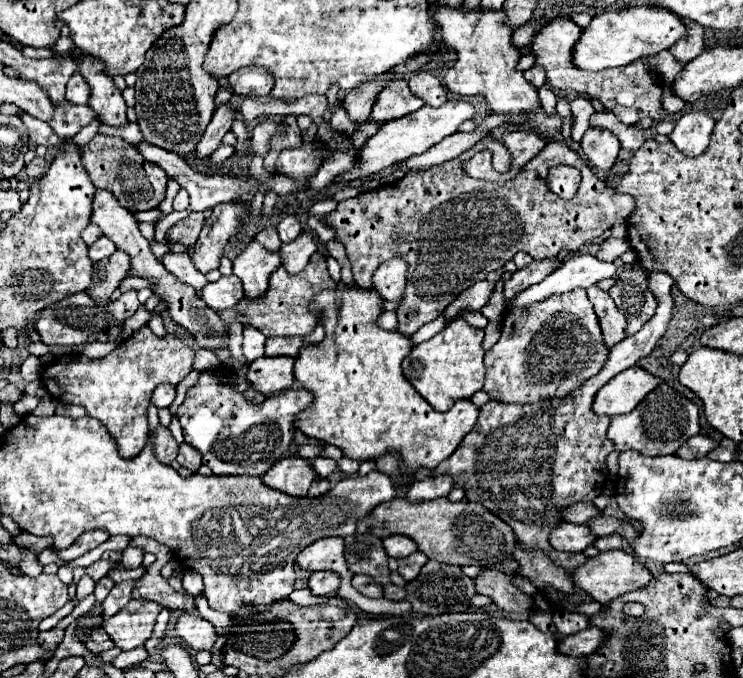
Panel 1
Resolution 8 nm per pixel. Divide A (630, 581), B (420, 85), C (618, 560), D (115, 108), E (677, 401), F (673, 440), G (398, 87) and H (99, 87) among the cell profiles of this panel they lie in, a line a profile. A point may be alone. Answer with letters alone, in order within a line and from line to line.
A C
B
D H
E F
G

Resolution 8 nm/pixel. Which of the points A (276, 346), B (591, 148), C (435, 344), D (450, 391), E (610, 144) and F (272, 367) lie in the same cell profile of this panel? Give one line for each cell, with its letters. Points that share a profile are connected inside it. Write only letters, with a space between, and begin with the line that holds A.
A
B E
C D
F

